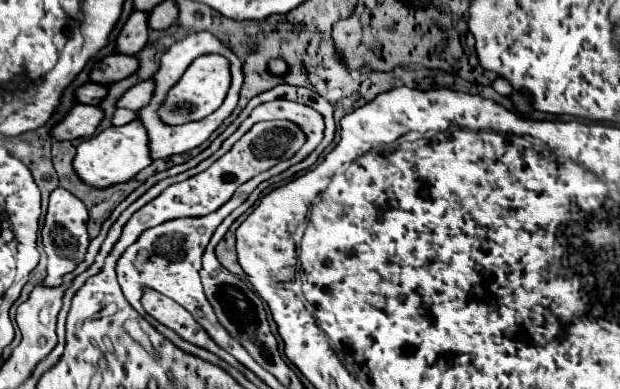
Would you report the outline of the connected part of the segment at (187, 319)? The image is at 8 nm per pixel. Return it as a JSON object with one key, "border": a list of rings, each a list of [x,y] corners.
{"border":[[[142,289],[142,307],[146,309],[148,315],[152,315],[154,319],[158,319],[160,323],[164,323],[166,327],[174,329],[176,333],[180,333],[186,341],[198,345],[198,347],[204,347],[208,351],[212,351],[214,355],[218,355],[220,359],[228,361],[232,367],[240,369],[242,371],[242,363],[236,361],[228,351],[224,351],[222,347],[218,347],[210,335],[194,321],[194,317],[182,307],[178,305],[176,301],[168,299],[166,295],[154,291],[154,289]]]}

